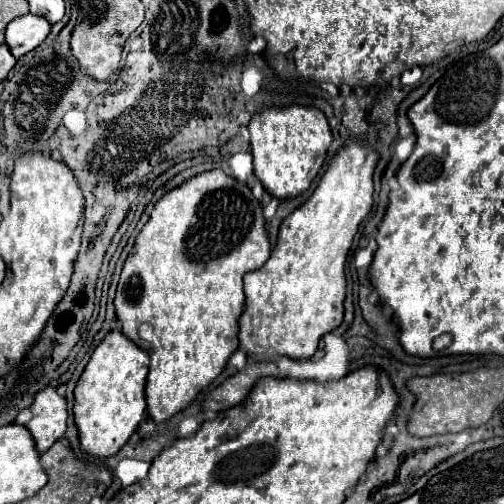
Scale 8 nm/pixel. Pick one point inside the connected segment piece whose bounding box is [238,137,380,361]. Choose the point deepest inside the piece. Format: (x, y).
(298, 295)

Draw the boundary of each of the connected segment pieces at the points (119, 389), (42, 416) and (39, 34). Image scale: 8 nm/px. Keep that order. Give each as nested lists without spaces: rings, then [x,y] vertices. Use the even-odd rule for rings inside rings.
[[[110,331],[104,341],[94,349],[90,363],[86,365],[78,385],[74,403],[74,421],[80,431],[82,449],[88,455],[112,457],[130,435],[138,429],[142,415],[146,413],[146,377],[150,369],[150,355],[132,343],[122,331]]]
[[[46,387],[36,395],[30,409],[34,417],[26,423],[26,427],[30,429],[38,451],[44,453],[66,433],[68,403],[66,397],[56,391],[56,387]]]
[[[22,15],[8,23],[6,27],[6,45],[10,47],[12,55],[20,59],[28,51],[36,49],[46,35],[50,33],[50,23],[38,15]]]

